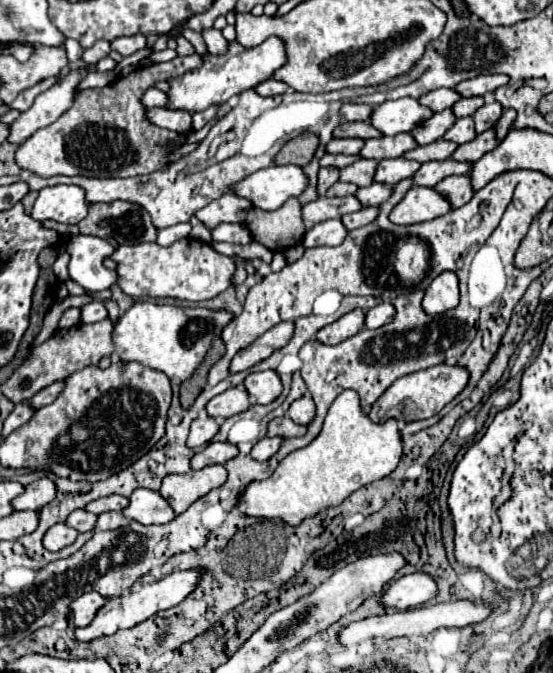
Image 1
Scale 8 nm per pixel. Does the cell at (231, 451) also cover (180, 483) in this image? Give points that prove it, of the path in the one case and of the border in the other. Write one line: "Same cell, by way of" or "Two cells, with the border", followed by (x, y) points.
Two cells, with the border (192, 469), (197, 471), (202, 470), (203, 468), (205, 468), (205, 466), (225, 465)

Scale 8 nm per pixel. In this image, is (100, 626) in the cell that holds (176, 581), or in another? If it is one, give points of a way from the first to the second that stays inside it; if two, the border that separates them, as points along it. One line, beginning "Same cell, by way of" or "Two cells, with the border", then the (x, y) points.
Same cell, by way of (119, 618)

